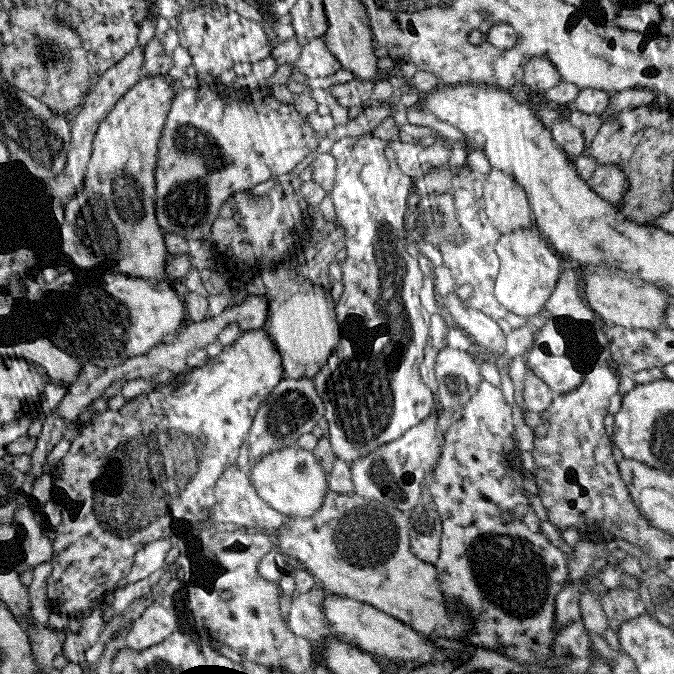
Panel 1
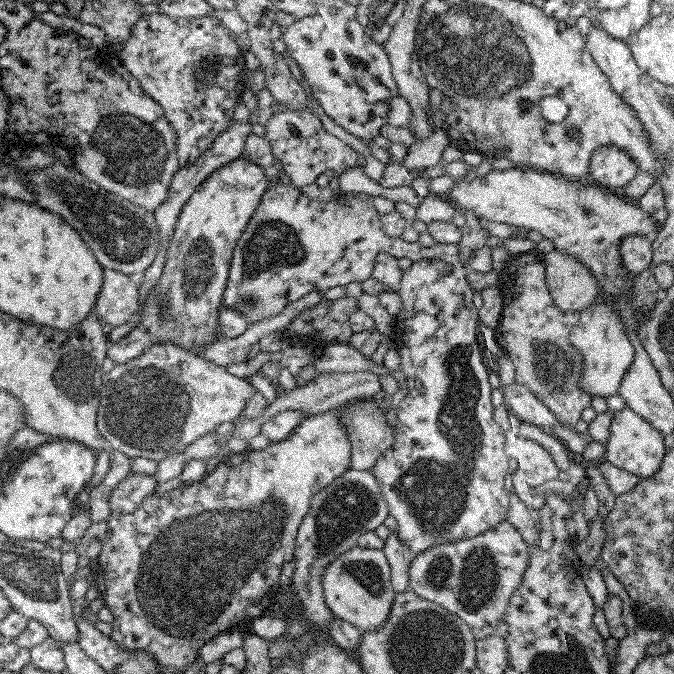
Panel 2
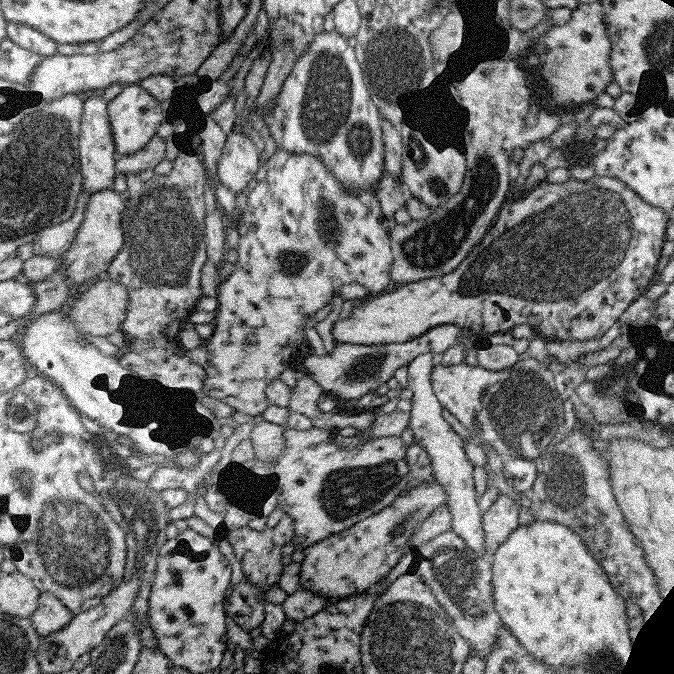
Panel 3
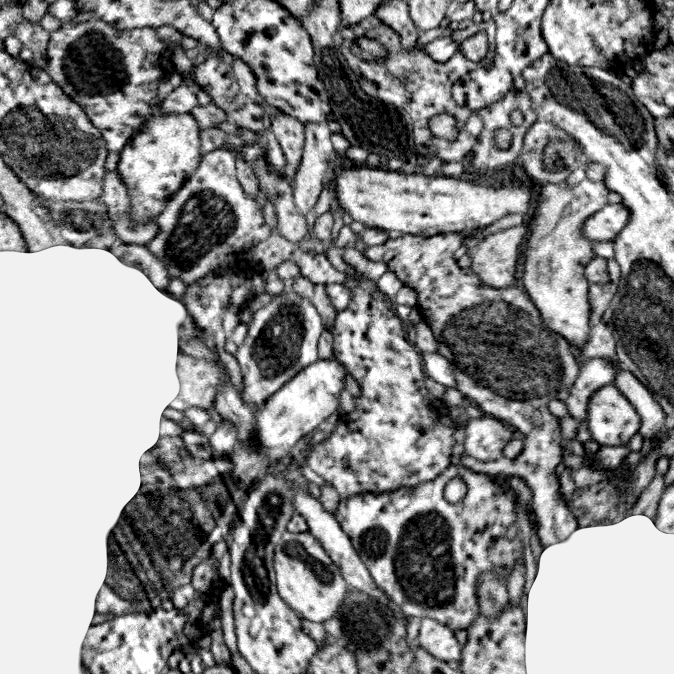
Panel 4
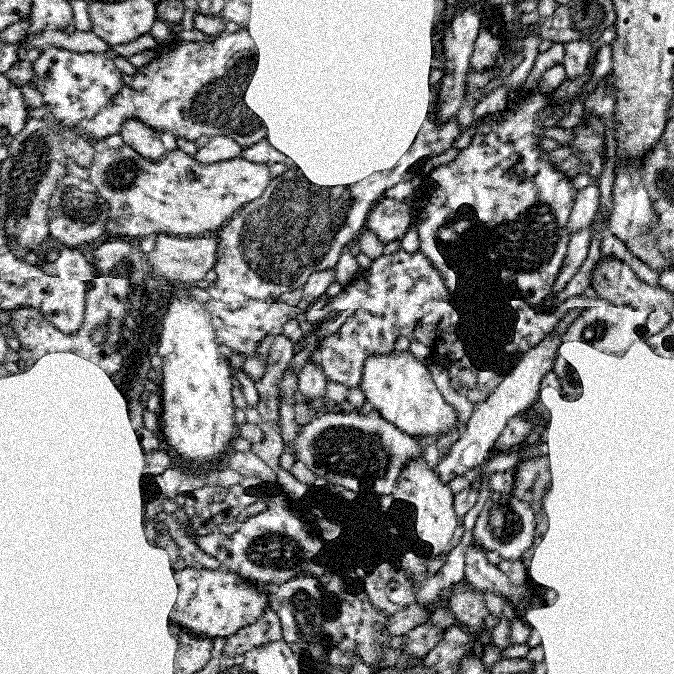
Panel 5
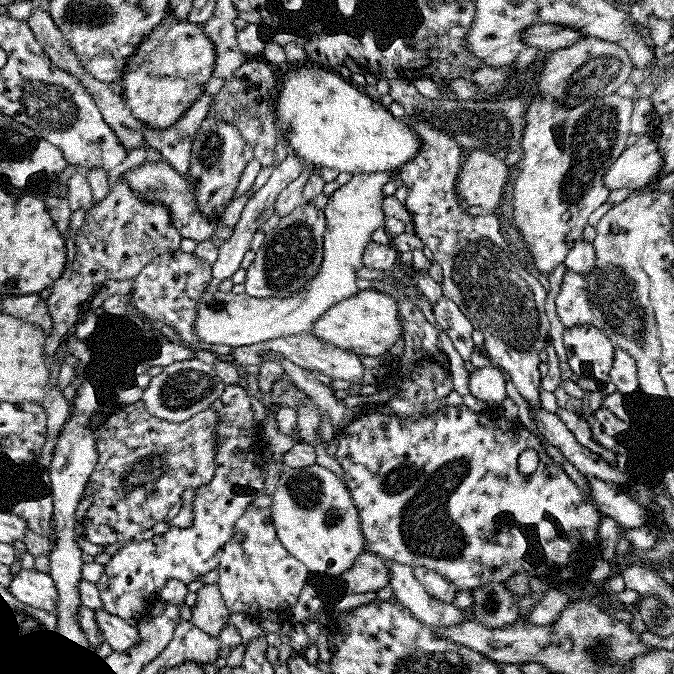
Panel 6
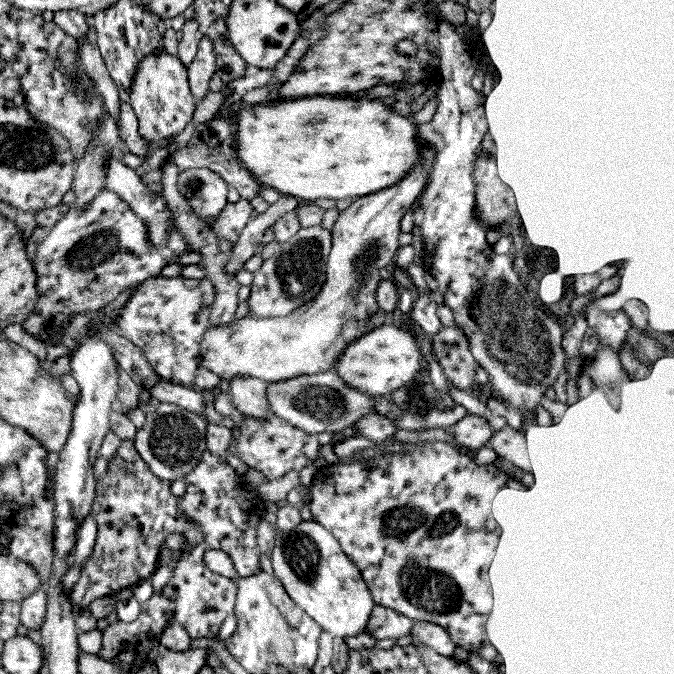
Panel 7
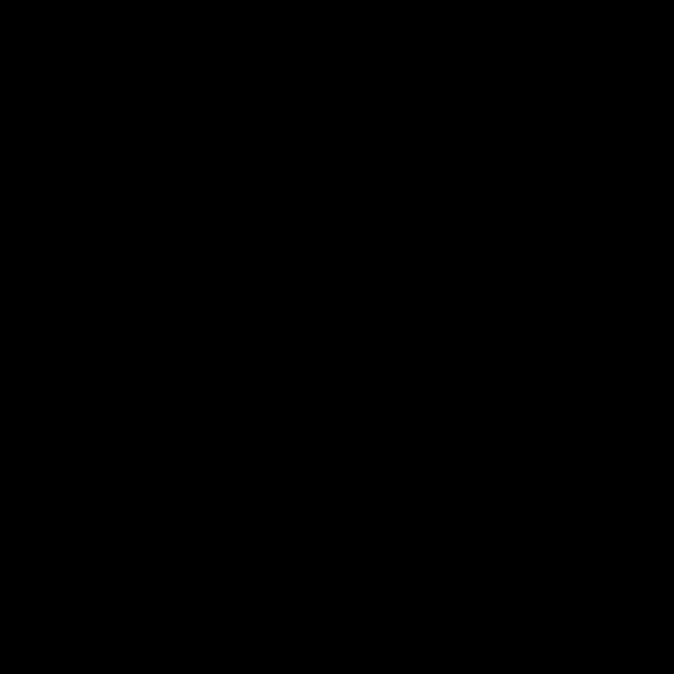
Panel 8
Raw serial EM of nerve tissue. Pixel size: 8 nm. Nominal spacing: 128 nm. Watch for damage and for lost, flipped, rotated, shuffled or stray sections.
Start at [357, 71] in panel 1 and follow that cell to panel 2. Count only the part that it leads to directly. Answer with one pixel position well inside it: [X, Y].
[407, 77]

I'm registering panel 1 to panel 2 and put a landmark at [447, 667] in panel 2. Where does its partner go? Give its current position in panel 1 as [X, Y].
[388, 553]

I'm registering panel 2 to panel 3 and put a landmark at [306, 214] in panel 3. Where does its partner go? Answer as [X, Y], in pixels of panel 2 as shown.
[457, 481]

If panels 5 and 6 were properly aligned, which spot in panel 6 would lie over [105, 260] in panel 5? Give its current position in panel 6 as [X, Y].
[508, 114]

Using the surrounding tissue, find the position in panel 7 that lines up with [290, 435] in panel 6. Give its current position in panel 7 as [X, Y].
[271, 493]

